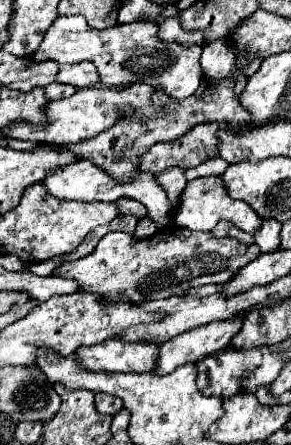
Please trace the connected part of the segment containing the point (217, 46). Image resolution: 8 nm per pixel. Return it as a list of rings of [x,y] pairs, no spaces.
[[[228,40],[210,42],[204,46],[200,64],[208,78],[225,79],[234,76],[235,53]]]

